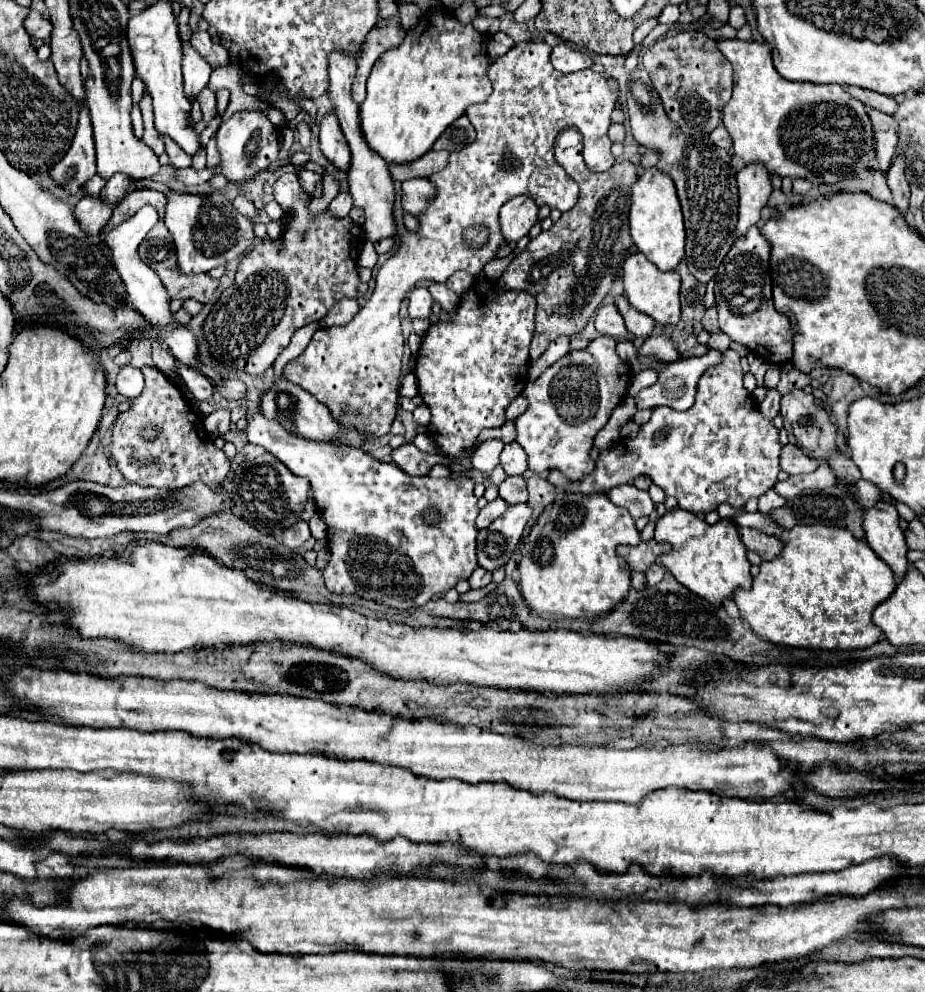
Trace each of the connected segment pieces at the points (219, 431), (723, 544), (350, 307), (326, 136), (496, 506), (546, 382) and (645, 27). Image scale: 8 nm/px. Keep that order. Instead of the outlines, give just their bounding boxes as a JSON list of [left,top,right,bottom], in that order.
[[204,409,232,437],[656,509,750,603],[320,299,358,327],[320,113,352,175],[476,499,508,529],[514,337,630,481],[634,19,658,45]]

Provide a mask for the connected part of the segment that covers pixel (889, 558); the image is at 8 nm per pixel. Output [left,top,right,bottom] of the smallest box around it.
[862,501,908,579]

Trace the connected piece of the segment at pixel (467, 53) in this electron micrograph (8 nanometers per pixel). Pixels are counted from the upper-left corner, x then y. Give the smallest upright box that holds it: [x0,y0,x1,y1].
[360,13,492,163]

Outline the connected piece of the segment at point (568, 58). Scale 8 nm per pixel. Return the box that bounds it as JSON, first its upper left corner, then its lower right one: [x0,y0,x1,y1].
[550,45,592,73]

